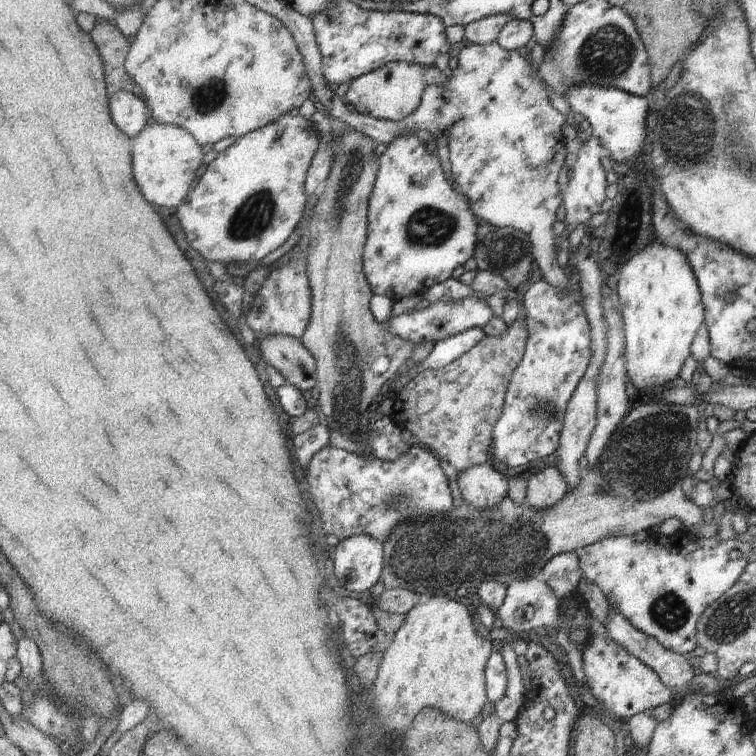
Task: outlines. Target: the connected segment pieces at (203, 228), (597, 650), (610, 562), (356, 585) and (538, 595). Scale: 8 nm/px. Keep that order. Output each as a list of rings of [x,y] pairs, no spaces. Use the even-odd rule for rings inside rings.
[[[286,114],[275,123],[243,135],[219,152],[218,157],[206,166],[197,186],[176,208],[189,244],[207,260],[224,262],[232,270],[249,268],[285,246],[301,222],[308,196],[305,182],[320,144],[321,134],[312,119]]]
[[[591,634],[590,640],[582,648],[581,658],[583,672],[591,689],[588,690],[589,696],[592,697],[594,704],[602,704],[604,709],[611,710],[611,714],[618,719],[629,719],[637,712],[679,701],[680,696],[666,687],[653,669],[647,668],[623,647],[613,642],[609,643]]]
[[[680,528],[672,535],[649,534],[638,541],[632,535],[605,537],[593,544],[575,549],[578,567],[585,582],[594,584],[608,598],[613,611],[617,611],[639,632],[654,638],[663,648],[688,657],[696,646],[695,623],[706,606],[716,601],[723,592],[737,582],[747,562],[749,543],[739,541],[738,537],[719,541],[714,537],[698,537]],[[737,550],[735,559],[729,558],[729,552]]]
[[[370,534],[342,540],[333,549],[334,574],[343,592],[367,592],[383,580],[384,544]]]
[[[540,575],[513,582],[507,589],[505,602],[496,612],[497,624],[505,626],[511,632],[525,636],[535,628],[552,628],[560,621],[560,600],[553,589]]]

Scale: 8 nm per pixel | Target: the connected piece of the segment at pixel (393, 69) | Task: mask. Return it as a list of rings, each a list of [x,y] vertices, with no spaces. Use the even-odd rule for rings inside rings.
[[[405,61],[389,62],[388,65],[352,80],[344,99],[361,114],[373,115],[387,121],[403,121],[420,108],[425,89],[437,84],[437,74],[443,74],[443,71],[435,66],[428,67]]]

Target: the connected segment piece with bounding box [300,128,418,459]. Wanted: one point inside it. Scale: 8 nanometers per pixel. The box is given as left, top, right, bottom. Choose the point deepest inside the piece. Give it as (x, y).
(355, 357)

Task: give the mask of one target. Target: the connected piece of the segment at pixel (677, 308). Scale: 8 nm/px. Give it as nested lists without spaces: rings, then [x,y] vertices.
[[[653,240],[620,266],[616,292],[619,301],[617,312],[622,318],[623,358],[627,383],[632,394],[641,390],[652,393],[678,376],[684,360],[690,355],[693,337],[703,320],[703,305],[697,281],[683,253]]]

